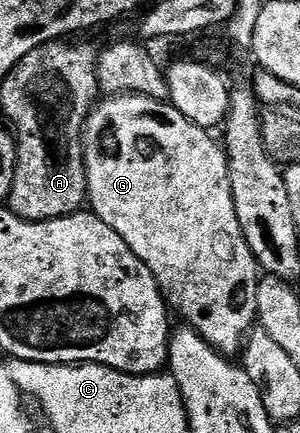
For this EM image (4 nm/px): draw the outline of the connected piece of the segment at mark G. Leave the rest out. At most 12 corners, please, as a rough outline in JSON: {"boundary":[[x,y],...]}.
{"boundary":[[98,100],[87,205],[233,359],[259,270],[229,154],[168,100]]}

